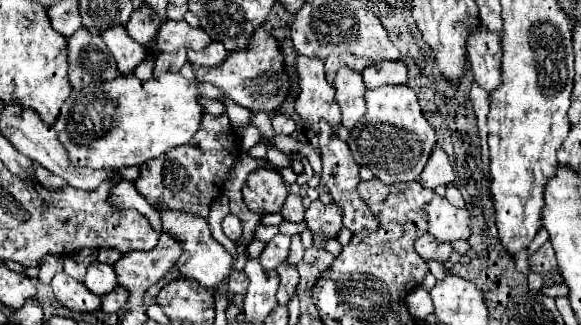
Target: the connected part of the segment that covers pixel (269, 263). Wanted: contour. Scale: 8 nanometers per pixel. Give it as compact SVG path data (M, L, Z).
M276 234L270 242L266 242L266 248L262 250L258 262L262 264L264 270L274 270L276 264L286 260L290 248L290 236L286 234Z

